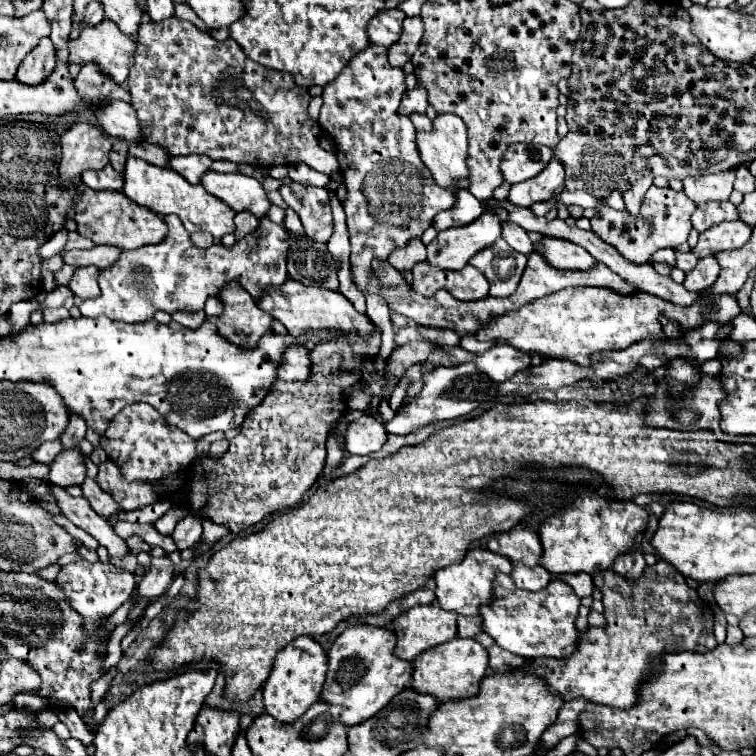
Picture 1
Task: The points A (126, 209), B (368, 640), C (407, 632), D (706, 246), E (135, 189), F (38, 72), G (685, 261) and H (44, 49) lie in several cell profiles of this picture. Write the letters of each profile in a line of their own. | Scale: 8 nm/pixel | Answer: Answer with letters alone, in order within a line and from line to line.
A
B
C
D
E
F H
G

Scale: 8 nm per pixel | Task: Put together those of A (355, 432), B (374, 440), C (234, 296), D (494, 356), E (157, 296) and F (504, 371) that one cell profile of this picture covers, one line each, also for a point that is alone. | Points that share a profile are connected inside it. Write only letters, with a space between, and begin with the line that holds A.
A B
C
D F
E

